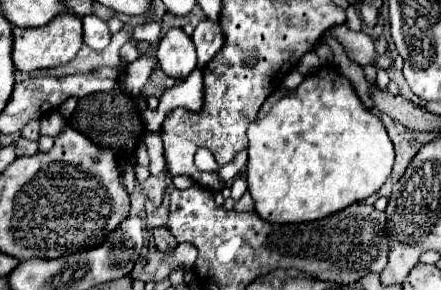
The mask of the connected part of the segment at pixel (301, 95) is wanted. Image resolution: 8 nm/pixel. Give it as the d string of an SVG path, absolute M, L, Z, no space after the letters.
M325 65L317 73L307 75L297 89L281 95L263 119L249 125L247 137L247 189L255 201L255 211L265 215L265 219L273 219L273 223L321 219L345 209L349 203L363 201L381 189L395 163L395 149L383 121L361 103L347 77L341 77L335 67Z

